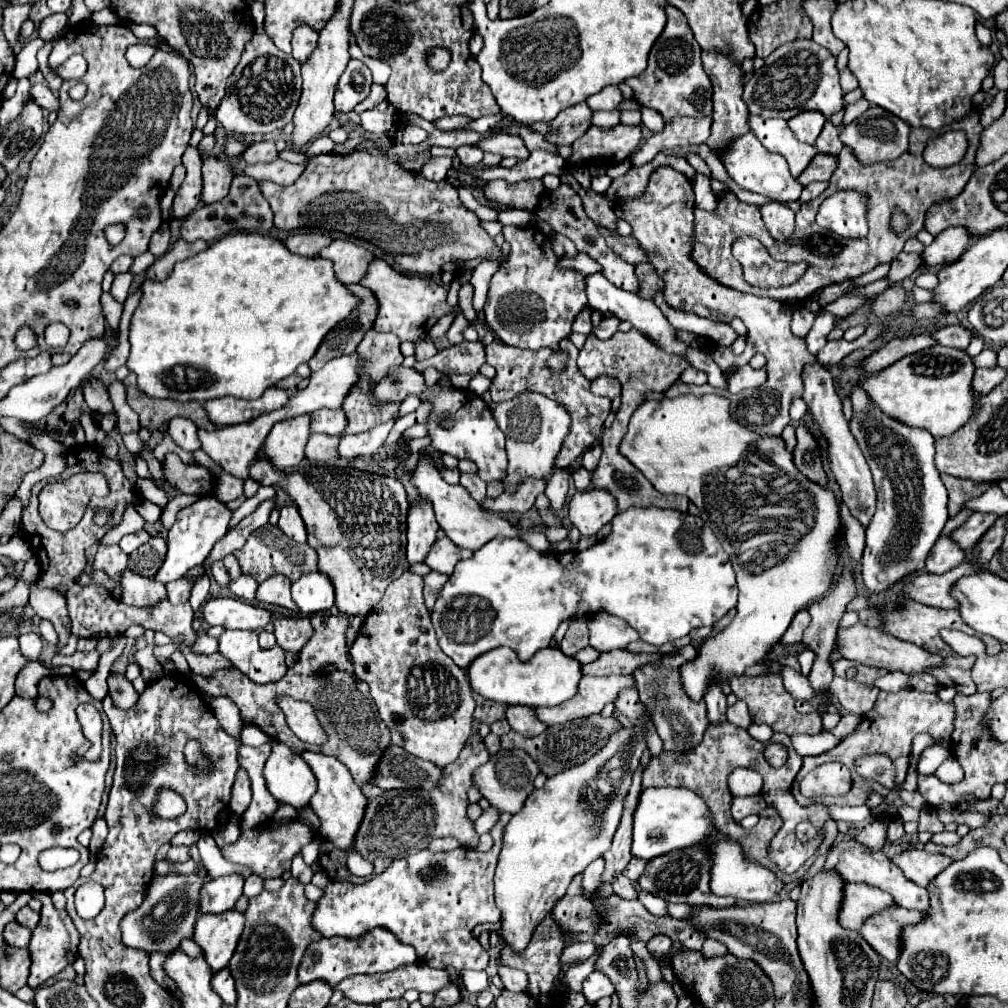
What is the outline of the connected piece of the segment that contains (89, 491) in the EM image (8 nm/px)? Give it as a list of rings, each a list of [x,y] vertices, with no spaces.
[[[78,473],[66,481],[50,483],[38,495],[40,515],[44,523],[56,531],[74,529],[94,495],[108,495],[108,483],[102,475]]]

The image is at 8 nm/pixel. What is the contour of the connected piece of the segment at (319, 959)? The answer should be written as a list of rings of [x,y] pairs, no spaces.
[[[378,927],[378,929],[368,931],[366,935],[362,935],[358,939],[328,937],[328,939],[320,939],[320,941],[310,943],[310,947],[306,949],[306,955],[300,963],[298,979],[300,979],[300,983],[324,979],[330,985],[338,985],[342,979],[356,975],[356,973],[380,973],[380,971],[386,973],[386,971],[394,971],[402,965],[410,965],[410,963],[418,963],[418,961],[420,961],[420,957],[414,951],[414,947],[398,941],[392,931]]]

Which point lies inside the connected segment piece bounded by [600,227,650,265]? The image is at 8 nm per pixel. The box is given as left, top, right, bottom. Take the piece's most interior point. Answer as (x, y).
(628, 248)

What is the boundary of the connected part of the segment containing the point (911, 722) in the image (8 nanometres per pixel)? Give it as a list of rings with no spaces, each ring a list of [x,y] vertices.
[[[910,689],[896,691],[896,693],[880,691],[878,703],[874,705],[874,711],[868,711],[868,715],[862,717],[862,723],[858,725],[858,729],[850,737],[842,739],[832,751],[826,751],[824,755],[804,757],[804,765],[802,765],[802,769],[794,781],[792,793],[796,795],[796,801],[800,805],[810,805],[810,801],[798,791],[798,785],[806,773],[810,773],[812,769],[816,769],[818,765],[828,763],[828,761],[840,761],[848,769],[854,769],[854,761],[858,757],[876,755],[876,753],[886,755],[894,763],[896,783],[900,783],[900,781],[904,781],[906,771],[908,771],[908,757],[910,757],[910,749],[912,749],[912,739],[920,733],[928,733],[936,741],[940,741],[940,739],[948,741],[952,731],[954,731],[954,721],[956,721],[954,703],[940,701],[938,693],[920,693],[920,691],[910,691]]]

